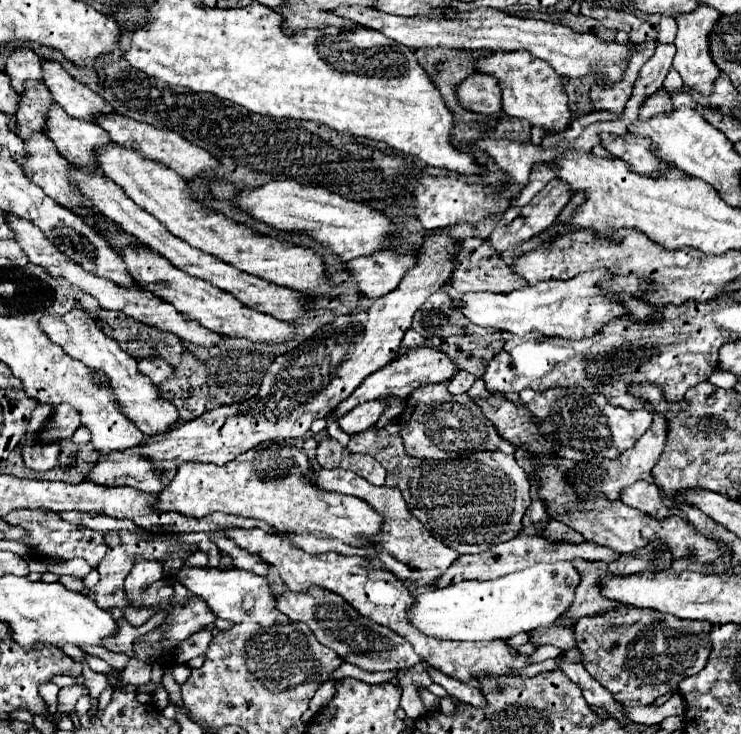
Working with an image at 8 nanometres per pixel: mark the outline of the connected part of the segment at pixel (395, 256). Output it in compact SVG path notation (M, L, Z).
M391 250L347 262L359 292L369 298L381 298L395 290L411 266L415 266L415 254L399 254Z

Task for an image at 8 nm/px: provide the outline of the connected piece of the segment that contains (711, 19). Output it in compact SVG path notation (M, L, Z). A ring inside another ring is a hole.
M699 4L691 14L683 14L683 18L677 18L679 30L677 30L677 38L675 38L677 54L673 58L673 68L681 74L681 78L687 86L697 88L703 94L709 94L713 90L713 82L719 74L719 68L715 66L715 62L711 62L711 50L707 50L707 38L719 18L721 18L721 14L717 10L711 10L709 6L703 6L703 4Z

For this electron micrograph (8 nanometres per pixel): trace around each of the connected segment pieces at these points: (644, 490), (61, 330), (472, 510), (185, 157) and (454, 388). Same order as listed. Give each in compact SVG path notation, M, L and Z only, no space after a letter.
M635 482L633 486L625 488L623 494L621 494L621 500L627 504L627 506L633 506L637 508L639 512L645 512L653 518L663 518L663 498L659 494L659 488L653 486L651 482Z
M75 308L59 318L43 318L43 320L39 320L39 326L41 326L41 330L47 332L51 342L59 344L71 358L81 360L85 366L89 366L93 370L105 372L111 386L115 388L115 398L117 398L119 406L123 408L123 414L127 414L143 434L157 436L157 434L171 430L177 424L179 410L175 408L175 404L171 404L169 400L165 400L157 394L155 384L139 372L137 360L133 356L129 356L127 352L123 352L113 338L105 336L95 326L93 318L87 316L81 308Z
M367 430L351 436L351 452L373 456L387 468L385 486L401 488L409 510L443 544L459 554L479 554L495 544L515 538L531 504L529 480L513 456L501 452L475 452L457 460L421 460L407 454L403 440L387 430Z
M109 114L109 116L99 116L97 118L97 124L111 136L111 140L119 146L127 146L139 154L143 154L145 158L151 158L155 162L163 162L163 166L175 170L181 178L185 180L191 180L195 178L197 174L201 172L211 172L211 170L217 170L221 166L219 158L213 158L213 154L209 154L207 150L199 148L199 146L193 146L189 144L187 140L183 140L179 134L171 132L171 130L161 130L161 128L155 128L151 124L145 124L145 122L137 122L137 120L131 120L127 116L119 116L119 114Z
M459 370L455 378L451 378L451 382L445 382L445 384L447 384L447 390L451 390L451 394L465 394L473 382L475 382L473 374Z

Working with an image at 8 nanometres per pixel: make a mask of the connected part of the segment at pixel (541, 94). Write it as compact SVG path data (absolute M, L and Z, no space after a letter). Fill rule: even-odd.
M493 52L477 64L479 72L495 74L503 90L503 112L515 118L529 120L531 126L543 128L547 134L559 134L569 128L571 110L569 98L563 88L563 78L547 66L547 62L531 56L529 52Z

